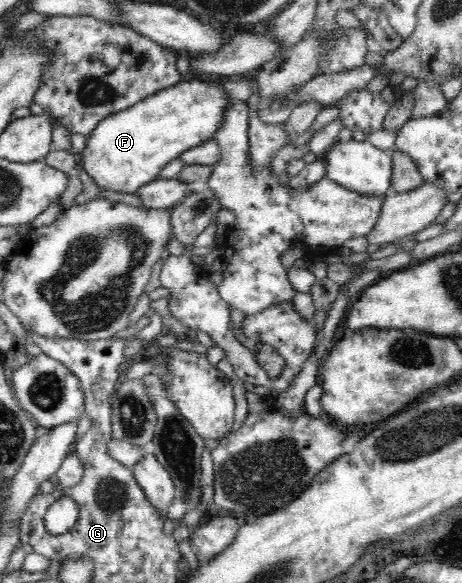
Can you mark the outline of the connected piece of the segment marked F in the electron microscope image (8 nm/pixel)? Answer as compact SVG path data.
M212 77L208 82L198 78L183 80L176 85L153 93L141 102L126 110L117 112L101 120L87 137L84 150L78 156L79 165L83 165L87 174L99 187L113 192L136 193L142 186L153 182L171 160L178 158L186 150L213 139L225 119L229 109L229 94L217 85L220 78Z

